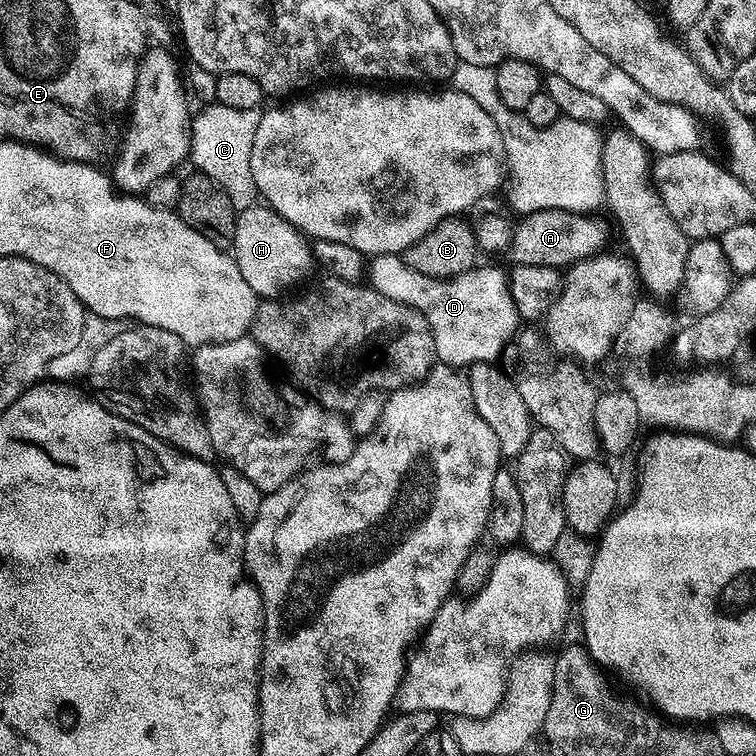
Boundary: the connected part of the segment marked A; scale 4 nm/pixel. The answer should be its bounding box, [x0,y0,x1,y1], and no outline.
[510,208,604,270]

